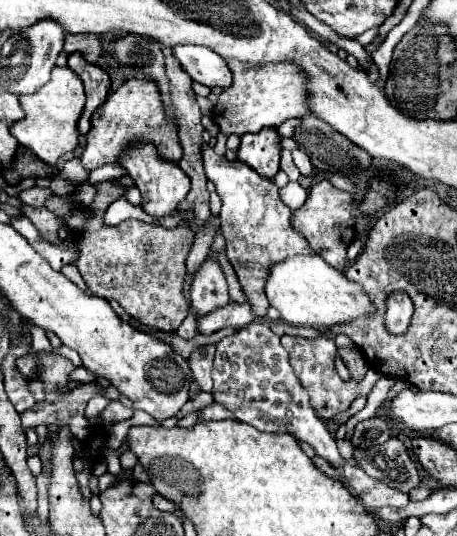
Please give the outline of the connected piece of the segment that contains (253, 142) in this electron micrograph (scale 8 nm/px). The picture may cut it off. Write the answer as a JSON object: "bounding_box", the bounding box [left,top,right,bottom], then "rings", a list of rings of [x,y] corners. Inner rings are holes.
{"bounding_box":[238,129,282,179],"rings":[[[262,129],[262,133],[254,135],[244,135],[240,149],[238,149],[238,159],[250,165],[258,175],[272,179],[278,169],[280,169],[280,145],[282,137],[278,135],[278,129]]]}

